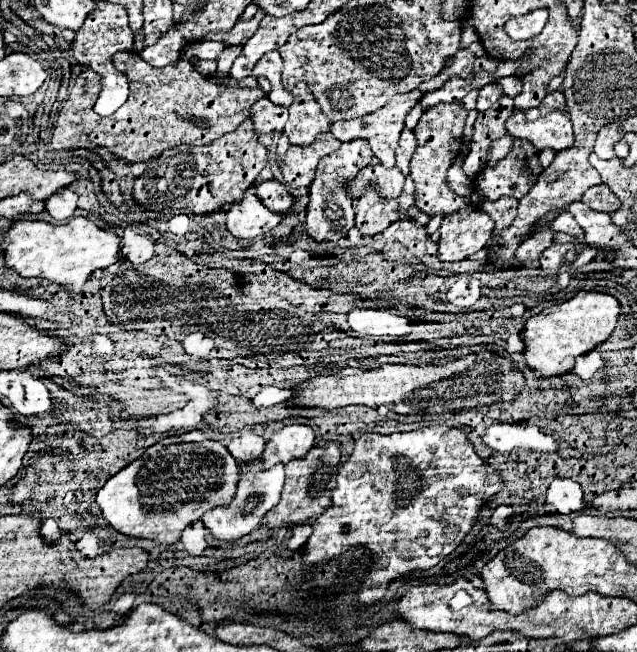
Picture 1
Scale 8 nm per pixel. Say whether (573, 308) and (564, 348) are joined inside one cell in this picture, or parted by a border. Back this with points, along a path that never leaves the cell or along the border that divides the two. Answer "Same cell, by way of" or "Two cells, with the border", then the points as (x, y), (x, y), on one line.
Same cell, by way of (570, 349)

